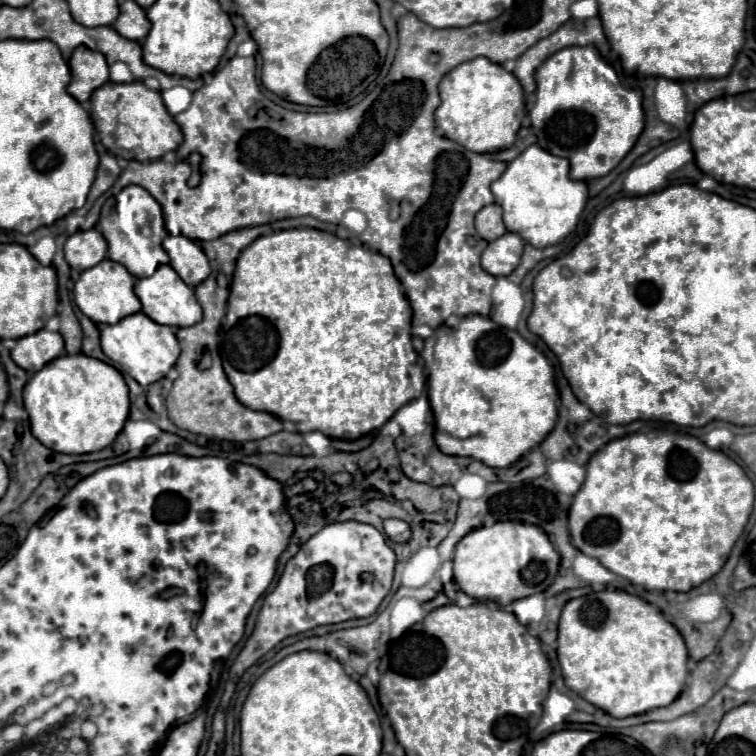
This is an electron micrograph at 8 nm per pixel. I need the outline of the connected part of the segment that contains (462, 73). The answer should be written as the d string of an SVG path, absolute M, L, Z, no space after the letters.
M486 57L464 61L446 73L440 81L440 99L442 103L434 113L438 129L474 153L494 153L512 147L520 123L526 117L524 91L518 79Z

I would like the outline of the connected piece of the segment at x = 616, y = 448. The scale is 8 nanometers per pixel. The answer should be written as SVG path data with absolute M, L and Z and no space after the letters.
M670 431L632 433L610 441L590 457L586 481L570 507L568 529L578 551L598 559L632 585L648 591L688 593L722 569L748 523L752 505L754 485L726 453L706 447L692 435Z

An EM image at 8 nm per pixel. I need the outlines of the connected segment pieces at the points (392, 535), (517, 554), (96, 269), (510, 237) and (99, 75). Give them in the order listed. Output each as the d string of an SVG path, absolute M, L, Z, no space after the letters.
M386 519L384 531L386 531L386 537L394 543L406 543L410 539L410 525L400 519Z
M498 521L462 537L454 553L454 583L466 595L480 601L494 601L500 607L516 599L544 593L554 581L560 555L539 526L523 521Z
M104 259L80 275L74 285L74 301L78 309L94 323L118 323L120 319L142 309L140 299L134 295L134 277L126 271L126 267L110 259Z
M506 233L496 241L490 241L482 253L482 267L494 277L510 275L522 257L524 239L514 233Z
M78 47L70 61L72 81L68 85L68 93L80 103L88 101L92 91L102 87L108 81L108 63L100 51L92 51L88 47Z

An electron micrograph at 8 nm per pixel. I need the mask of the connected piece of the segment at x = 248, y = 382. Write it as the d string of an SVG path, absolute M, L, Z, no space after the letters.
M302 227L302 229L288 229L288 231L276 231L264 237L258 237L250 247L246 247L238 261L236 271L232 279L230 299L228 299L228 311L224 317L224 341L222 341L222 361L224 371L234 385L236 397L242 405L256 409L256 411L268 411L276 415L282 421L292 421L298 429L298 433L310 433L320 431L326 437L332 439L344 439L354 441L362 435L368 435L374 429L380 429L400 407L416 399L424 385L426 385L426 373L424 365L418 361L418 353L412 347L412 311L410 303L404 297L400 289L400 281L394 275L390 259L386 259L380 253L374 253L370 249L364 249L360 245L352 245L348 239L340 239L332 233Z

